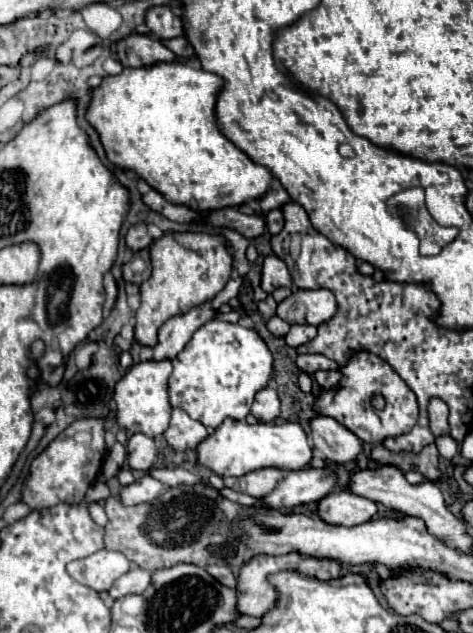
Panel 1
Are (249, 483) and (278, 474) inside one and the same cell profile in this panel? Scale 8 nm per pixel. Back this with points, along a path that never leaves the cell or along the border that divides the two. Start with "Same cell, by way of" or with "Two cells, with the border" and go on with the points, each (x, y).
Same cell, by way of (265, 483)

